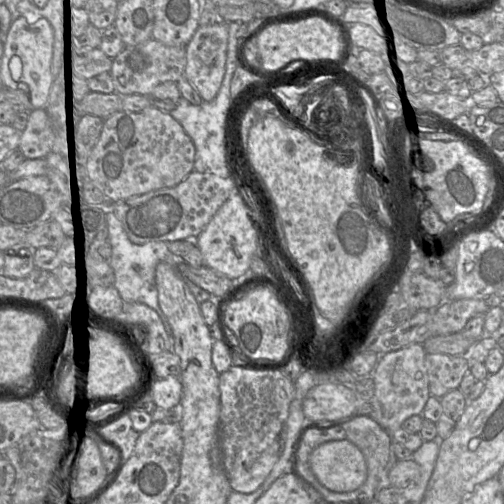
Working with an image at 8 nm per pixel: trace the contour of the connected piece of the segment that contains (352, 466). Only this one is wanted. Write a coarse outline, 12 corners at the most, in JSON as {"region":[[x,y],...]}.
{"region":[[348,439],[319,445],[309,463],[333,492],[367,477],[365,457]]}

